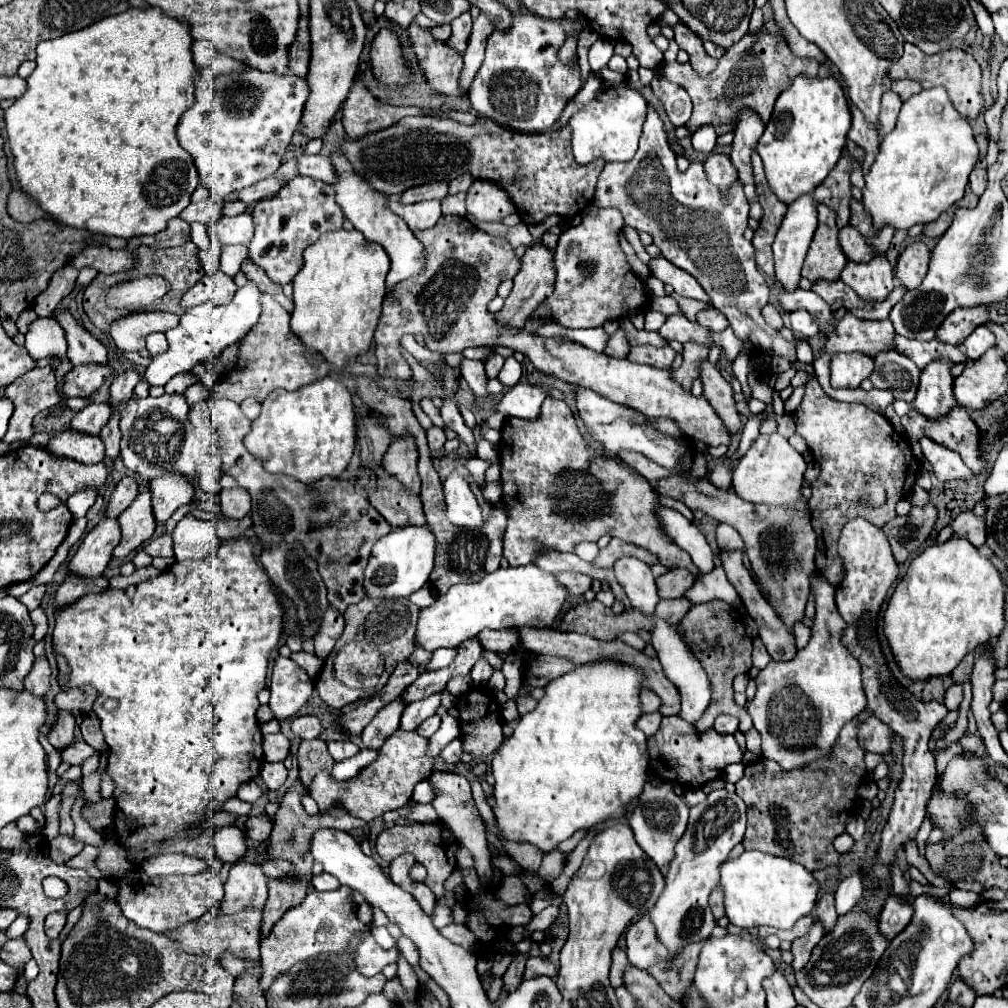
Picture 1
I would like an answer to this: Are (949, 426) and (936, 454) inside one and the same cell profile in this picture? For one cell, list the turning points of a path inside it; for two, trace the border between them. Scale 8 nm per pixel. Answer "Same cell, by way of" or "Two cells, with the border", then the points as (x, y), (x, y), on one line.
Two cells, with the border (919, 442), (924, 437), (927, 437), (934, 440), (938, 445), (942, 445), (942, 447), (946, 447), (950, 451), (955, 451), (972, 471)

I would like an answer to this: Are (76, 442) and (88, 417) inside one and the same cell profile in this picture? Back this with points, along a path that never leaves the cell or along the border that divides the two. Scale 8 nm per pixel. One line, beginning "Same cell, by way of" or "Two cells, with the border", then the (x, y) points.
Two cells, with the border (70, 428), (72, 431), (78, 431), (78, 433), (86, 433), (86, 435), (100, 436)

